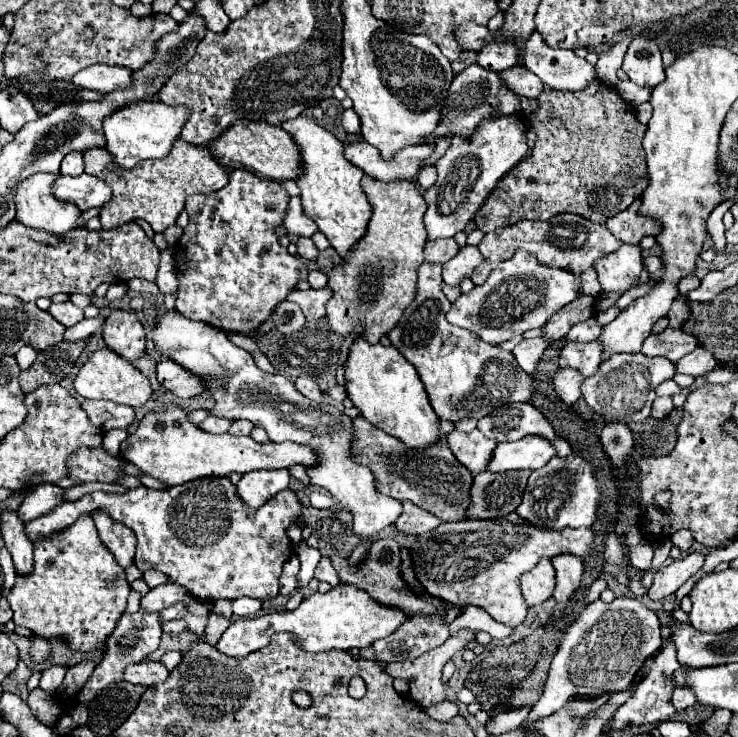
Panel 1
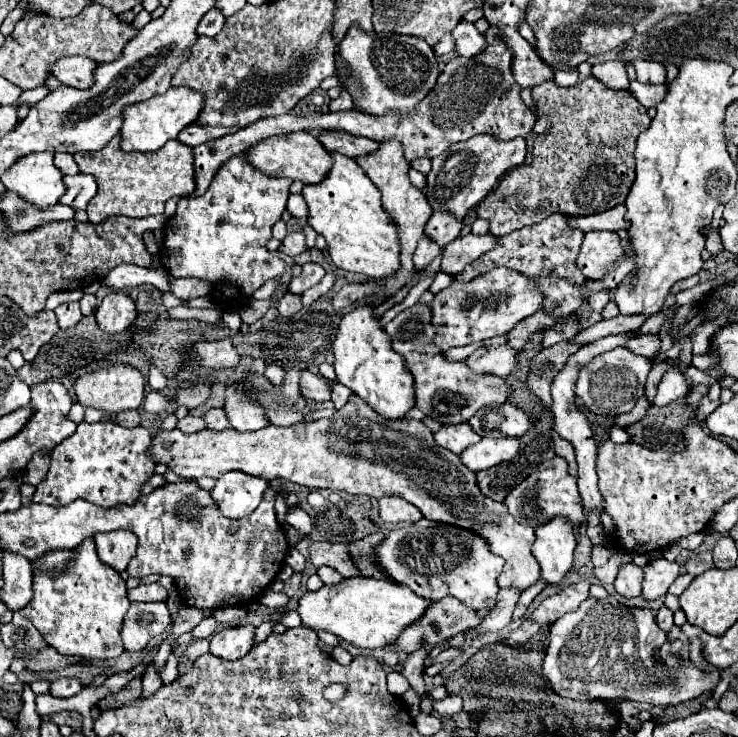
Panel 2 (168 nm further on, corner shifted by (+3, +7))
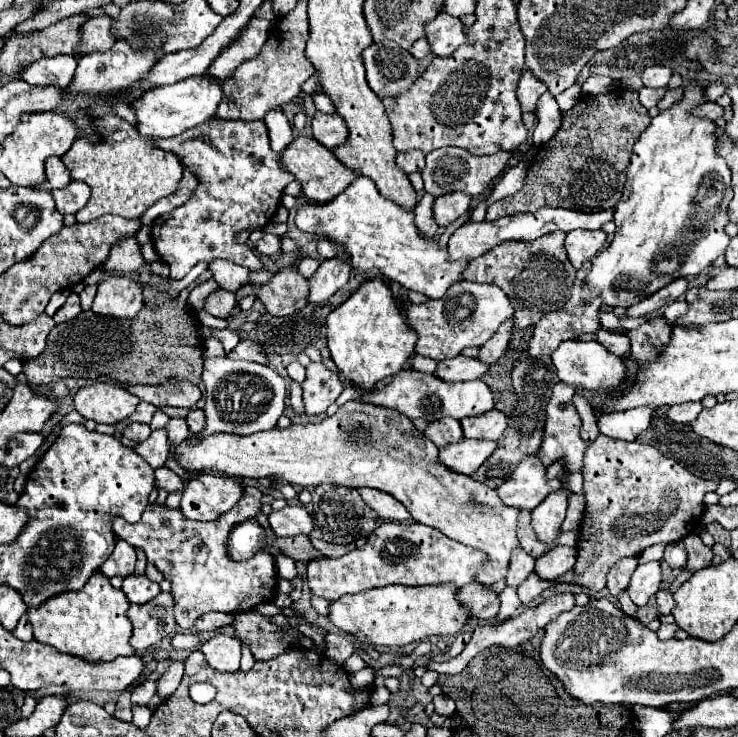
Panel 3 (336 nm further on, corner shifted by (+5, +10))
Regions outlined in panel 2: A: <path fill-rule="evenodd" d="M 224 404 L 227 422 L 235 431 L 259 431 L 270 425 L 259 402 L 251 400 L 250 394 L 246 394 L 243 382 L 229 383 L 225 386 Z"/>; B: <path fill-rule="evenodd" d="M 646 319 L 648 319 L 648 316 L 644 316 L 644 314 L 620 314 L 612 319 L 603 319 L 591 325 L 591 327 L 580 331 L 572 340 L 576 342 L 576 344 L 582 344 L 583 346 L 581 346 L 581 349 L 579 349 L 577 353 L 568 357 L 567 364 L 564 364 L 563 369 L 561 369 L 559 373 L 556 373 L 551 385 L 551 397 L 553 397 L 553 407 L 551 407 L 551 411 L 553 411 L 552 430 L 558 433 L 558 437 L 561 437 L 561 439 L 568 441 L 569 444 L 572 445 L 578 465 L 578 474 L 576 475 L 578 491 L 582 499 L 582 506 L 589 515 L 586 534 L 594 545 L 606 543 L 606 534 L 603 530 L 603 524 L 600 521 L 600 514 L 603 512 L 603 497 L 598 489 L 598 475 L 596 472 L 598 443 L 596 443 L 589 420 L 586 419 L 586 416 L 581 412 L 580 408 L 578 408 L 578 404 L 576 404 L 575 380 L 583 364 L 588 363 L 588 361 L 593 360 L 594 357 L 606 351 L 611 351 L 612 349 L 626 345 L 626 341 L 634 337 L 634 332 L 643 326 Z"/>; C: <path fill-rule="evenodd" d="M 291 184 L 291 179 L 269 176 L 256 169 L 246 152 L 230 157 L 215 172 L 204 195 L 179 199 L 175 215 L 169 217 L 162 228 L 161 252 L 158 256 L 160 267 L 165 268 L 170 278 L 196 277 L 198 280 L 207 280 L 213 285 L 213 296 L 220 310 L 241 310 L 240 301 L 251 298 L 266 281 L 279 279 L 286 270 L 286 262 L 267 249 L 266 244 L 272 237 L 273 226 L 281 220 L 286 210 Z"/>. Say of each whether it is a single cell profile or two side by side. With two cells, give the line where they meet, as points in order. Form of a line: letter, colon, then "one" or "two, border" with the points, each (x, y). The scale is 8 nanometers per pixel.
A: one
B: two, border (633, 332), (608, 334), (583, 345)
C: one

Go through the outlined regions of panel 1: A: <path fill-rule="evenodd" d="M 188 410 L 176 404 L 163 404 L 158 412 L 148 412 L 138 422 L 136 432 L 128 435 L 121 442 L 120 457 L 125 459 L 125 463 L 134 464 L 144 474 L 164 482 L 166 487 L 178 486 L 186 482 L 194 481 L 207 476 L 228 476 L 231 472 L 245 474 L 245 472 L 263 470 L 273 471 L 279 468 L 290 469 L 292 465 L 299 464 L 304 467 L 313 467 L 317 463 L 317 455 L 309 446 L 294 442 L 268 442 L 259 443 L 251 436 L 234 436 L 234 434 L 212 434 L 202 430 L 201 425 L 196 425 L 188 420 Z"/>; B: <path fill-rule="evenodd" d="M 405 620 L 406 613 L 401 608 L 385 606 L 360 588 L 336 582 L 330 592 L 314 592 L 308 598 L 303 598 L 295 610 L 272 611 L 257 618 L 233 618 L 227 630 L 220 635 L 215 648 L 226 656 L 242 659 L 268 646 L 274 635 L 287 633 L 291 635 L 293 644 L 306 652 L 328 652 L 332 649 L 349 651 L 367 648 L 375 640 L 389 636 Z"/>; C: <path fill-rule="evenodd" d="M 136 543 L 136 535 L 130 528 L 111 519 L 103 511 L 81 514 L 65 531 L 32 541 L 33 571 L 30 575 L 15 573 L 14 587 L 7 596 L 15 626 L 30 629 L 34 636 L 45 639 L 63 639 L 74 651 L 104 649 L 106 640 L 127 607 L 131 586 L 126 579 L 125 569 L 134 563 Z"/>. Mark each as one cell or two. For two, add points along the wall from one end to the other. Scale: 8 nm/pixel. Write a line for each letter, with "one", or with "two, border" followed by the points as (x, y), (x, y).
A: one
B: one
C: two, border (91, 514), (91, 519), (101, 544), (124, 569)

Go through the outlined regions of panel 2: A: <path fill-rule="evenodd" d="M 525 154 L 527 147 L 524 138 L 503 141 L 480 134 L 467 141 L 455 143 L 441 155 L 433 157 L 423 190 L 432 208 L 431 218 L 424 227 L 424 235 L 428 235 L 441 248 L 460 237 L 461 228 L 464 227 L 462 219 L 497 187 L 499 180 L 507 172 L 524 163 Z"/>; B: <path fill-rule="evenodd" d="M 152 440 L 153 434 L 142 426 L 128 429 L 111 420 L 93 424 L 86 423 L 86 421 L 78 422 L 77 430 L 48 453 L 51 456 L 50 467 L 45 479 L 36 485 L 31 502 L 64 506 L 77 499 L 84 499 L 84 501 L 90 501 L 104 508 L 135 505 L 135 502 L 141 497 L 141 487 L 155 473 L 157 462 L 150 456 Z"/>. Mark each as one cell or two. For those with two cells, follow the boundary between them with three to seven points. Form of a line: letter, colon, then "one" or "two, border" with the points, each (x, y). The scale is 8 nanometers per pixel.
A: two, border (432, 210), (449, 211), (457, 219), (461, 220)
B: one

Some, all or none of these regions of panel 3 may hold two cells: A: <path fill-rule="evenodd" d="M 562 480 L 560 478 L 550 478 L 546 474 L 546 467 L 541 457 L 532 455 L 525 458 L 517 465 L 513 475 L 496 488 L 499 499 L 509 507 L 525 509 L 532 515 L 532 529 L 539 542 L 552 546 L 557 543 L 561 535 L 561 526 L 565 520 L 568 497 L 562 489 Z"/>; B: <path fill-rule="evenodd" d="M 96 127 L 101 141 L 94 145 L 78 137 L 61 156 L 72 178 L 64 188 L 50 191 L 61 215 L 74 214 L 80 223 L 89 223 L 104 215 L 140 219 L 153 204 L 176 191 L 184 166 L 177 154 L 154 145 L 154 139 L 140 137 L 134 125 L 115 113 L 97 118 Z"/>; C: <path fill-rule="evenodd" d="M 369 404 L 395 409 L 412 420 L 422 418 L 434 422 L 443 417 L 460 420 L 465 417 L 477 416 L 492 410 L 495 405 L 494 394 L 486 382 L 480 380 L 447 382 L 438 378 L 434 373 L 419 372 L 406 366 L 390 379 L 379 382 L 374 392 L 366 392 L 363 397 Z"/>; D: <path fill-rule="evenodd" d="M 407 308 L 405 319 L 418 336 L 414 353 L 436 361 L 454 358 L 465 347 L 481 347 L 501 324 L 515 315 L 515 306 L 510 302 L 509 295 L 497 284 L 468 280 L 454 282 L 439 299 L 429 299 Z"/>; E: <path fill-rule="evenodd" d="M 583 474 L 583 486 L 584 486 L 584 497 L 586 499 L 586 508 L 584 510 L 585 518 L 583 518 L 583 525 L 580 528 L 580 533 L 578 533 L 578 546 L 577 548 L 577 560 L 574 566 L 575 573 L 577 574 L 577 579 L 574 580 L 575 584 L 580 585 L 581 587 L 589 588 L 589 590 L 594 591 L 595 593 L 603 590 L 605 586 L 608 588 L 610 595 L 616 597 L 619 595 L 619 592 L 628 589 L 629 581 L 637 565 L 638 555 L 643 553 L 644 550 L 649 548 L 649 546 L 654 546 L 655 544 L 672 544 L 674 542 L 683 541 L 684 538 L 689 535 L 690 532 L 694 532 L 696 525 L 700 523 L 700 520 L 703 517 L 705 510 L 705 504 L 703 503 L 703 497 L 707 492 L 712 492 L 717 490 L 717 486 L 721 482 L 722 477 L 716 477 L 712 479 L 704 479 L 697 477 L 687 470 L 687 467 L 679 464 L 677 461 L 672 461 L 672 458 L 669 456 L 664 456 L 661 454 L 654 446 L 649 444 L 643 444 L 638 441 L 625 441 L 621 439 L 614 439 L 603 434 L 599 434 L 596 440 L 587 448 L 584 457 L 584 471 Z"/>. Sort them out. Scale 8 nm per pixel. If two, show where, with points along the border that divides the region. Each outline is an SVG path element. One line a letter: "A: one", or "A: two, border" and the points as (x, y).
A: two, border (561, 489), (551, 493), (530, 513)
B: two, border (72, 179), (82, 180), (90, 187), (88, 202), (76, 214)
C: one
D: one
E: two, border (636, 556), (621, 557), (606, 573), (606, 585)

